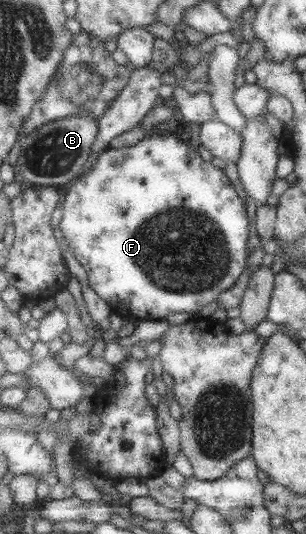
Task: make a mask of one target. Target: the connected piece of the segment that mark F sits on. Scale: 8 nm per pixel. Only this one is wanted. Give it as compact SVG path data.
M151 133L143 141L123 149L109 148L99 155L95 165L82 173L75 184L65 195L63 218L59 227L67 242L66 248L74 253L78 262L87 271L90 286L109 302L115 314L122 315L127 321L132 317L141 320L167 319L173 313L191 313L195 317L202 309L208 308L209 303L219 299L221 293L231 289L241 273L247 268L247 251L249 245L249 215L245 199L239 197L231 179L223 173L223 169L215 167L210 161L205 161L197 148L190 142L183 141L175 135Z

